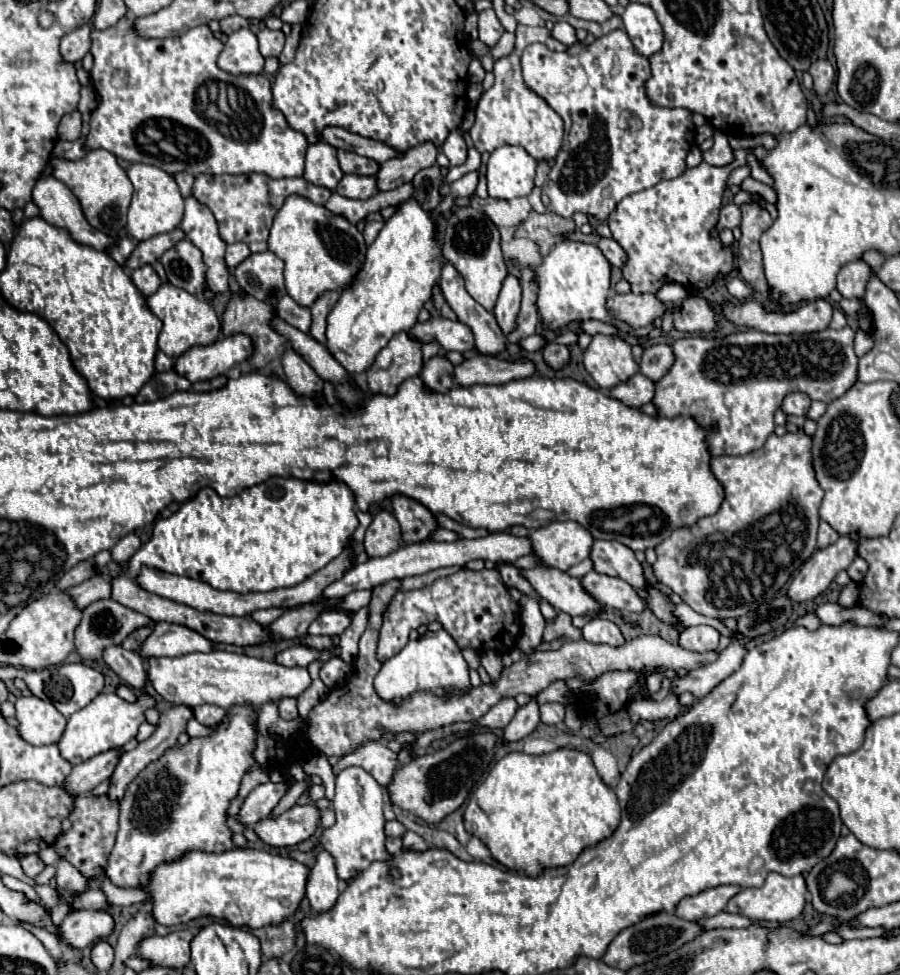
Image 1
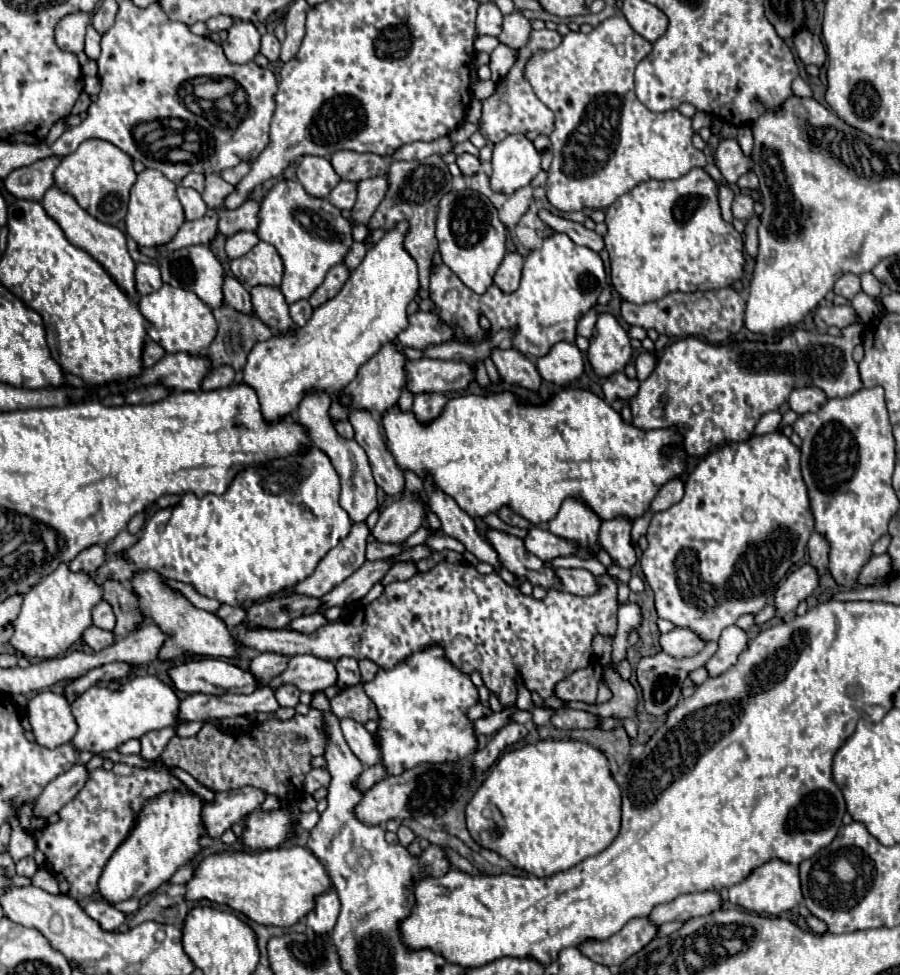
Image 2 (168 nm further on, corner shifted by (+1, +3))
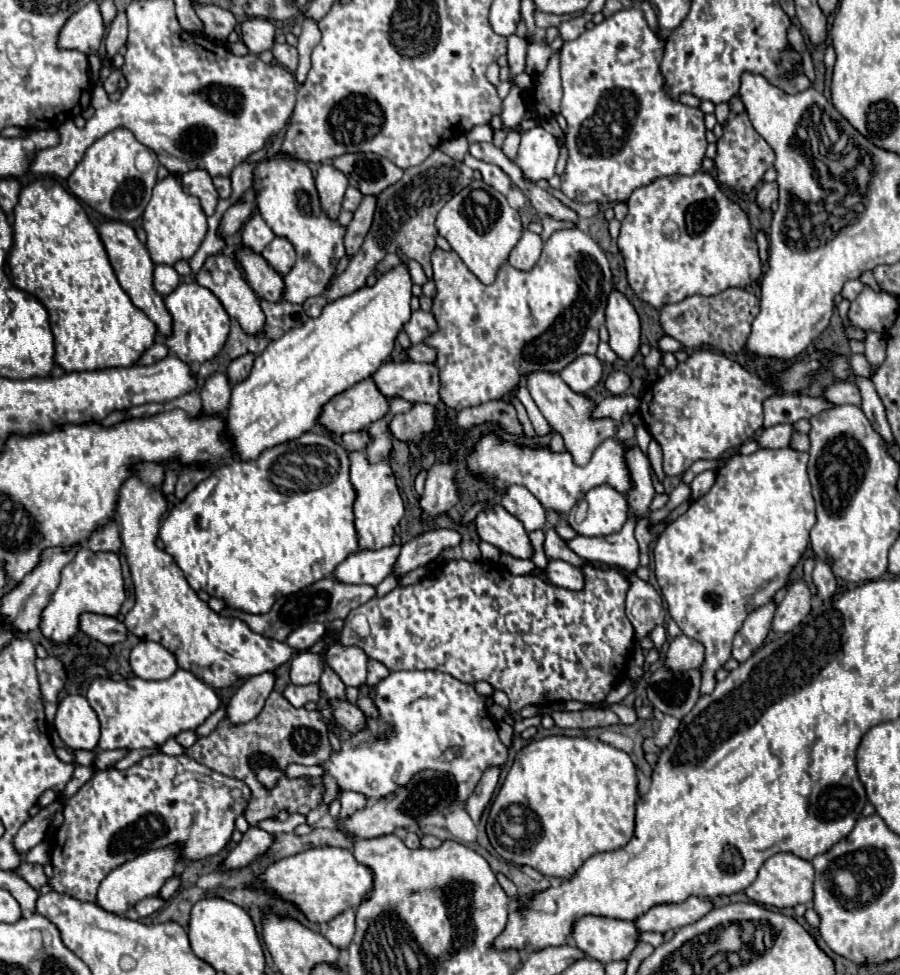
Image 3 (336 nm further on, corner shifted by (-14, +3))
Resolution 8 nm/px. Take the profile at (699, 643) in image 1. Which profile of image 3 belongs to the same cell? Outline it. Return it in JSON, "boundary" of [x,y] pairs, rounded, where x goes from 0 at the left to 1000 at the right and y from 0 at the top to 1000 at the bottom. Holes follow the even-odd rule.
{"boundary":[[[756,650],[744,658],[738,681],[747,687],[780,685],[780,681],[782,681],[782,663],[773,656]]]}

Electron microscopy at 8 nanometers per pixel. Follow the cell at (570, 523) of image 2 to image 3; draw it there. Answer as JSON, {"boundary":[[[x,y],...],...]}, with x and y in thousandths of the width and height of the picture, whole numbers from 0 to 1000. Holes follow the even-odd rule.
{"boundary":[[[658,501],[649,513],[653,515],[653,527],[647,535],[638,533],[638,523],[631,529],[631,537],[647,550],[676,550],[687,546],[698,531],[696,509],[689,509],[682,501]]]}

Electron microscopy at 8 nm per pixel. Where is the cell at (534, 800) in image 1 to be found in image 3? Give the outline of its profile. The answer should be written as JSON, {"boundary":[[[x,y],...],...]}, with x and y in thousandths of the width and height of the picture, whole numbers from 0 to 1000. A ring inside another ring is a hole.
{"boundary":[[[609,755],[609,757],[602,757],[602,759],[593,759],[573,773],[571,784],[569,784],[560,804],[556,806],[556,812],[551,814],[551,818],[547,823],[547,833],[542,835],[542,843],[540,843],[542,862],[544,862],[547,870],[551,872],[551,876],[556,876],[562,884],[569,884],[573,888],[587,886],[609,901],[611,898],[613,901],[633,901],[660,876],[687,872],[687,870],[696,868],[698,862],[704,857],[704,827],[707,827],[707,821],[709,821],[707,804],[709,804],[709,800],[707,800],[707,788],[704,788],[702,777],[696,771],[691,771],[691,769],[678,765],[678,763],[671,763],[667,759],[656,759],[656,757],[631,757],[631,755]]]}

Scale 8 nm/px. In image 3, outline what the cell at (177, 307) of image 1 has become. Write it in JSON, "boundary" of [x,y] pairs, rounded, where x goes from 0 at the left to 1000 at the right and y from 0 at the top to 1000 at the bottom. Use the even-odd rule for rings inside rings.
{"boundary":[[[202,289],[193,299],[182,304],[182,312],[191,324],[191,341],[182,347],[182,353],[191,363],[204,371],[229,371],[247,359],[256,341],[256,324],[231,295],[218,289]]]}

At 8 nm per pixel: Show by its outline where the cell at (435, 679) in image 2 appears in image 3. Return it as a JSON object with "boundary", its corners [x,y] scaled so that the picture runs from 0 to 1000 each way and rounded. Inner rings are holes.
{"boundary":[[[456,687],[456,689],[433,689],[424,699],[418,704],[418,718],[416,718],[422,736],[411,738],[402,751],[393,755],[380,755],[380,769],[369,771],[367,779],[360,784],[360,823],[367,825],[380,810],[396,810],[407,814],[413,821],[438,812],[442,806],[451,804],[464,792],[480,788],[487,792],[498,792],[509,802],[509,816],[511,825],[524,814],[527,806],[531,804],[536,792],[553,784],[558,786],[564,775],[564,767],[556,761],[551,743],[540,730],[540,716],[533,714],[524,702],[511,699],[500,691],[487,687]]]}

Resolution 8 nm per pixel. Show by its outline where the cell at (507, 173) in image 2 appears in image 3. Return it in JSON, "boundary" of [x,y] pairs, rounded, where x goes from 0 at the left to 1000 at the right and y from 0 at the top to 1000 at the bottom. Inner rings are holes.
{"boundary":[[[596,129],[587,135],[580,135],[580,148],[571,166],[580,174],[582,185],[611,185],[616,181],[620,158],[622,154],[616,139],[609,137],[604,131]]]}

